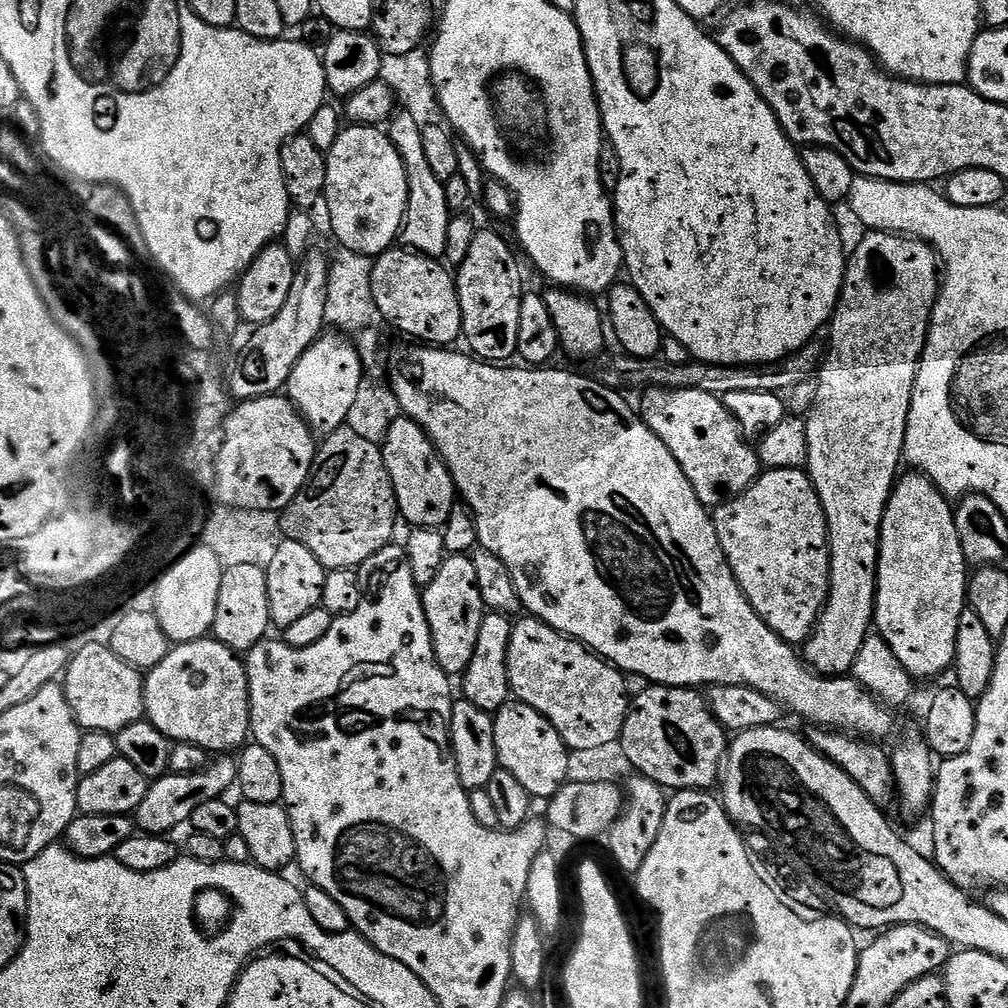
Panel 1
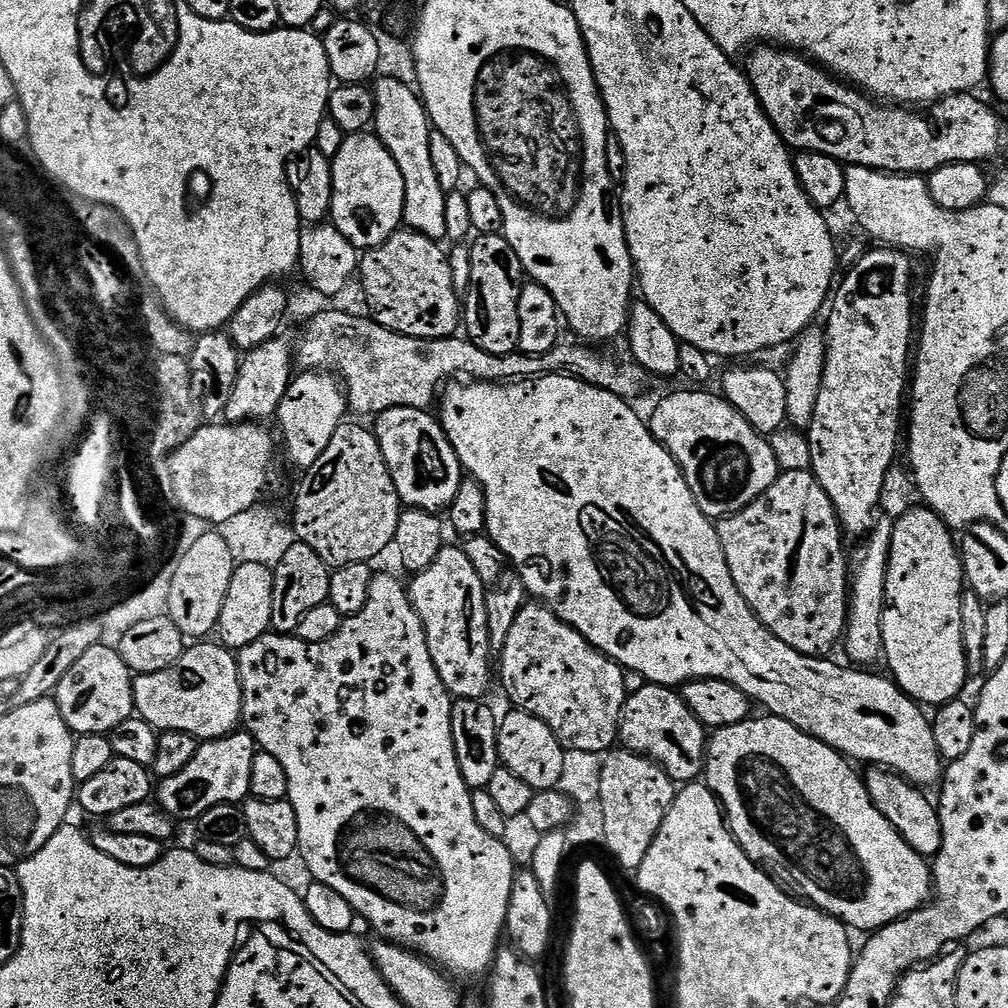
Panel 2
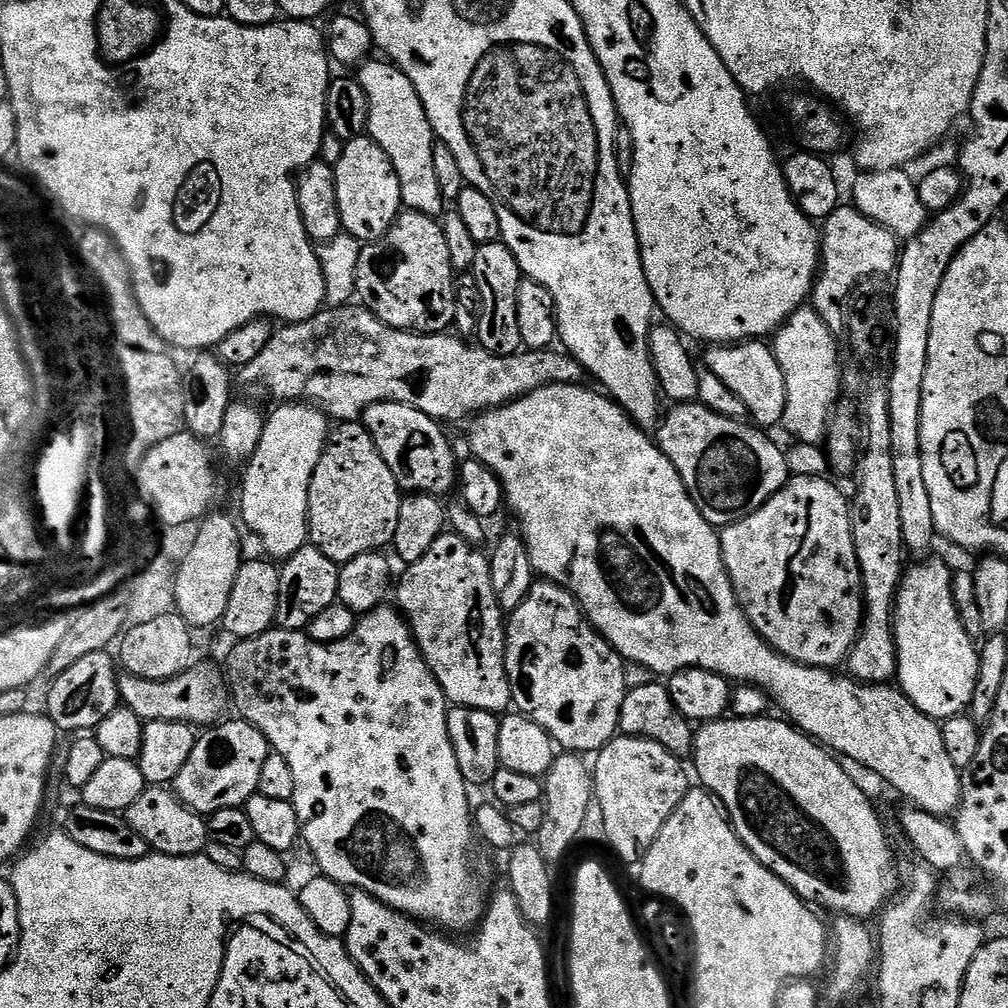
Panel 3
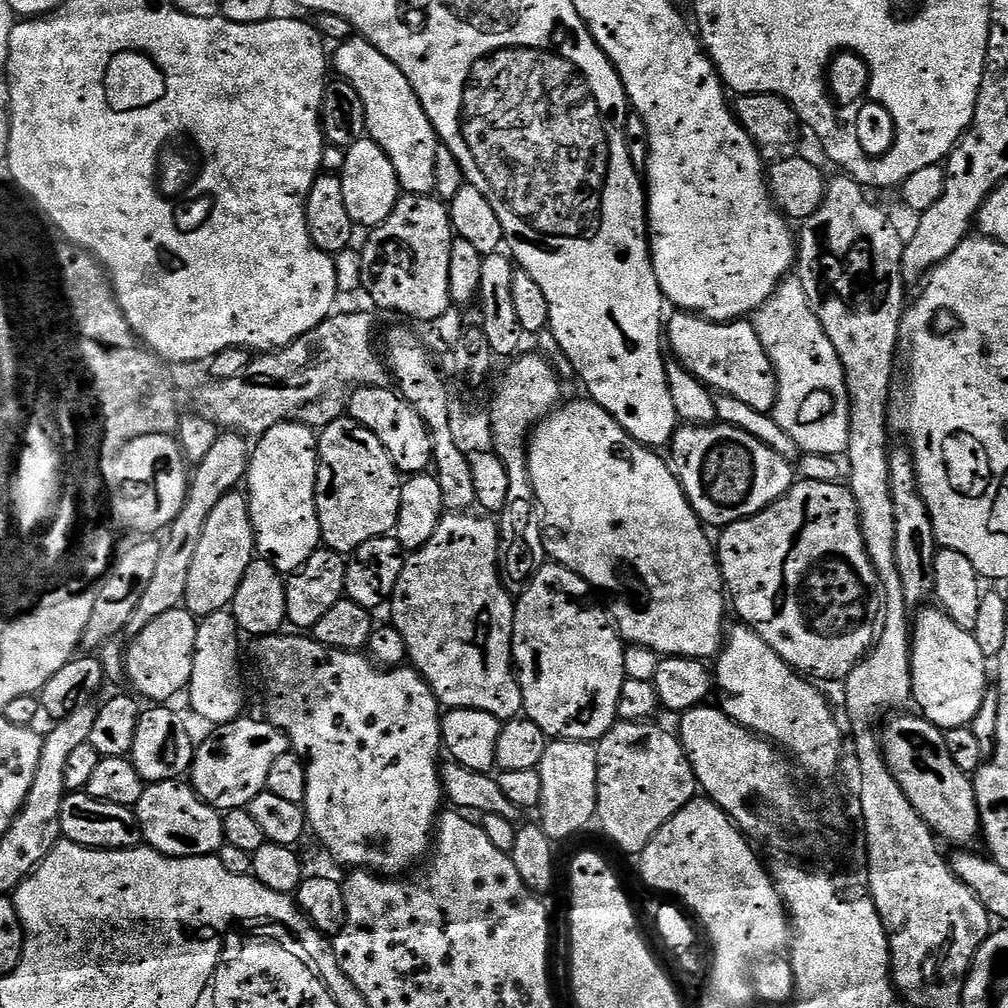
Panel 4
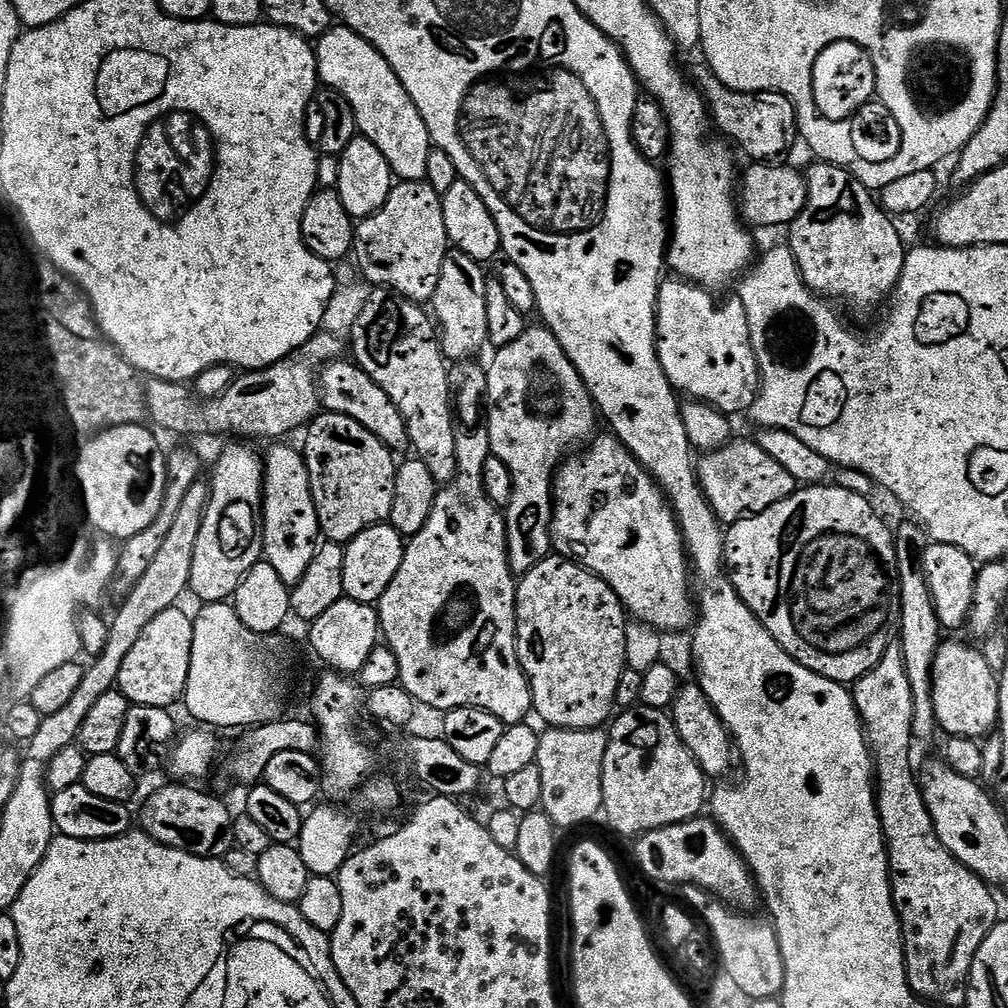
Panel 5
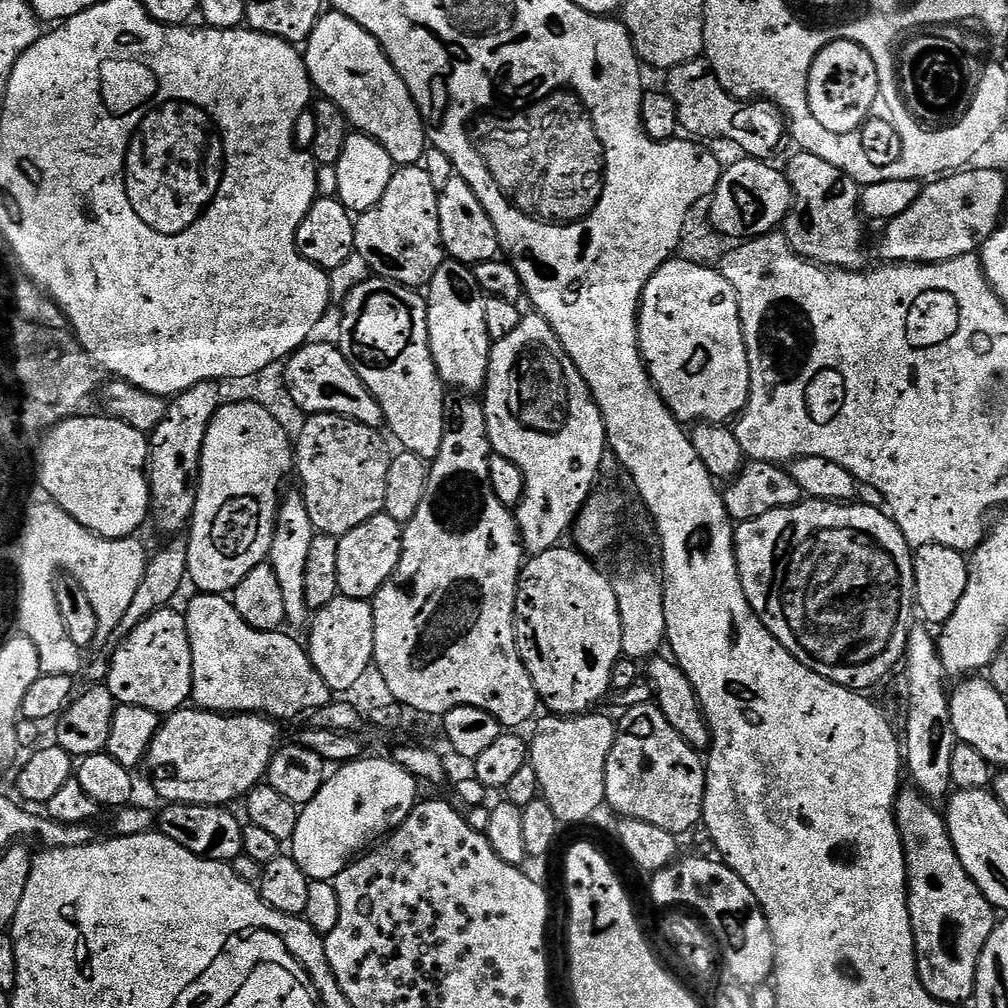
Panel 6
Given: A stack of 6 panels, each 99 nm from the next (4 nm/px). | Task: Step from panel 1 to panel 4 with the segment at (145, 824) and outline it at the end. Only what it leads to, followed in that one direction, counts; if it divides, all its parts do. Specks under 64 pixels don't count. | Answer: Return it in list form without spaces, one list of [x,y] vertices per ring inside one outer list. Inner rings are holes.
[[[241,718],[215,725],[204,741],[195,745],[190,769],[190,783],[194,791],[211,808],[221,813],[235,808],[247,808],[250,801],[268,786],[268,775],[276,759],[290,751],[288,736],[267,719]]]

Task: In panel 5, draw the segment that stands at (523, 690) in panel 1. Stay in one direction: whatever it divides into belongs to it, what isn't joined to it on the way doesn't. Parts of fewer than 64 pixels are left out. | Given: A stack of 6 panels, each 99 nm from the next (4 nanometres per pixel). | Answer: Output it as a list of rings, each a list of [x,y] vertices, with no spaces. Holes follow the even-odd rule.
[[[550,554],[519,577],[516,653],[528,675],[535,715],[540,715],[545,725],[600,730],[609,723],[616,708],[618,678],[626,667],[629,623],[618,594],[573,560]]]

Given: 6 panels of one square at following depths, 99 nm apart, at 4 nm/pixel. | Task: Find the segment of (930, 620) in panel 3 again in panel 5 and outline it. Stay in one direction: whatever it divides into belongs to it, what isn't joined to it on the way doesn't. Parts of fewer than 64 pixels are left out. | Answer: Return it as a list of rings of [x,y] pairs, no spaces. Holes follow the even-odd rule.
[[[941,643],[932,667],[932,701],[936,723],[943,731],[945,728],[948,736],[980,740],[997,727],[1000,718],[1000,682],[997,673],[986,666],[986,658],[979,647]]]

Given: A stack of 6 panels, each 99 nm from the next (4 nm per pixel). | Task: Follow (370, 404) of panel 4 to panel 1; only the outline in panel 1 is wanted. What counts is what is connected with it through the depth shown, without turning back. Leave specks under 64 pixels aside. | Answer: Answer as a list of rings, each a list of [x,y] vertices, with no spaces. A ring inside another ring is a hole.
[[[399,415],[390,426],[389,432],[382,443],[386,470],[390,474],[390,482],[394,486],[396,495],[396,510],[401,521],[404,520],[412,528],[438,528],[443,529],[446,518],[450,518],[450,510],[457,507],[458,493],[456,484],[452,481],[450,470],[446,462],[440,457],[440,452],[436,448],[436,443],[414,422],[409,416]]]

